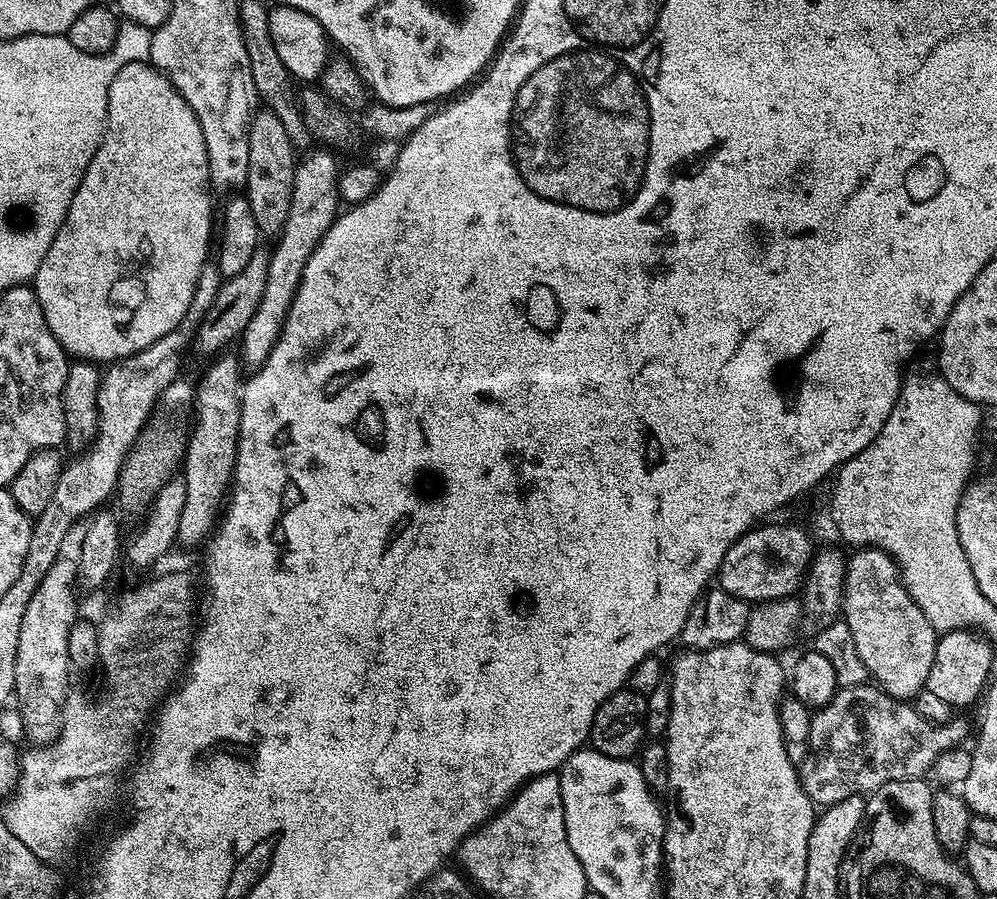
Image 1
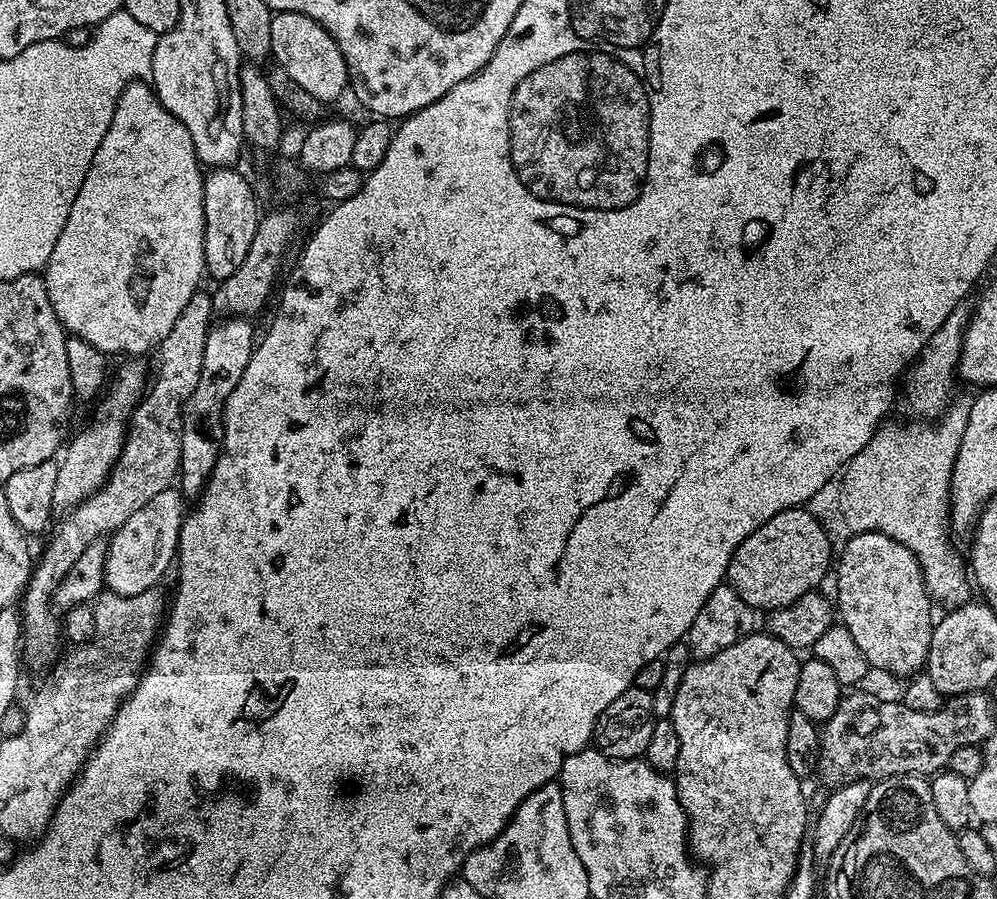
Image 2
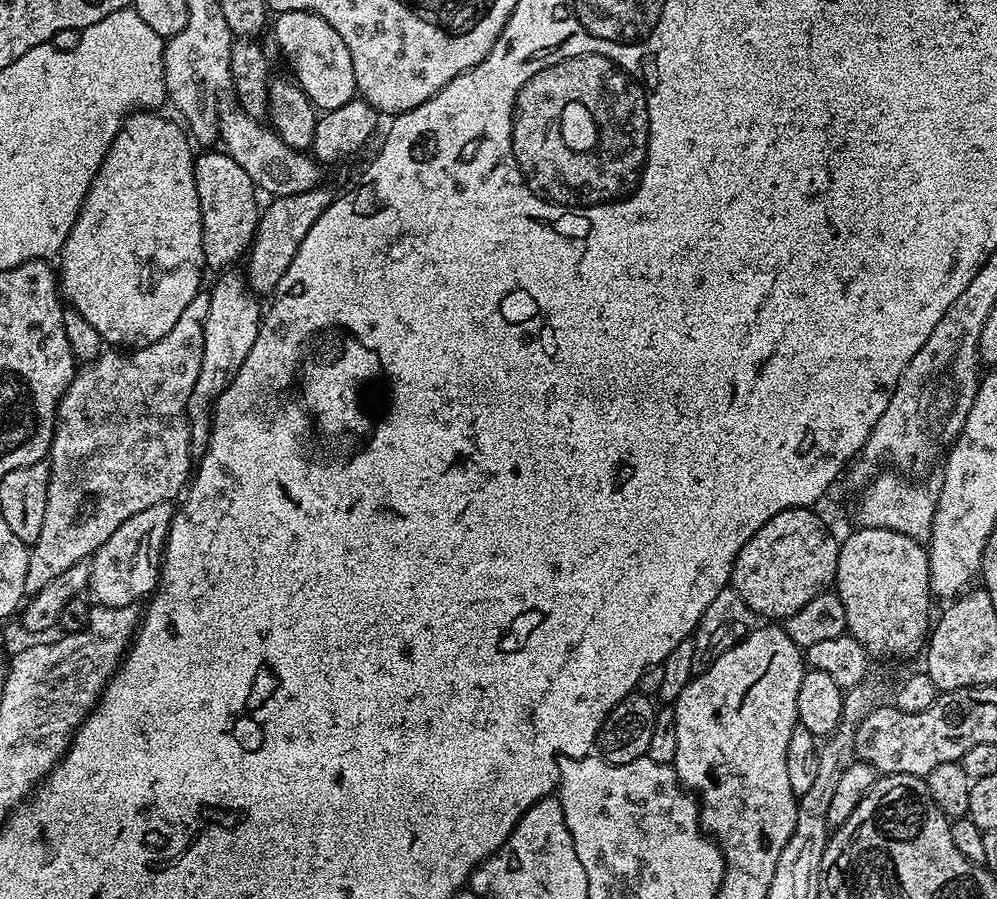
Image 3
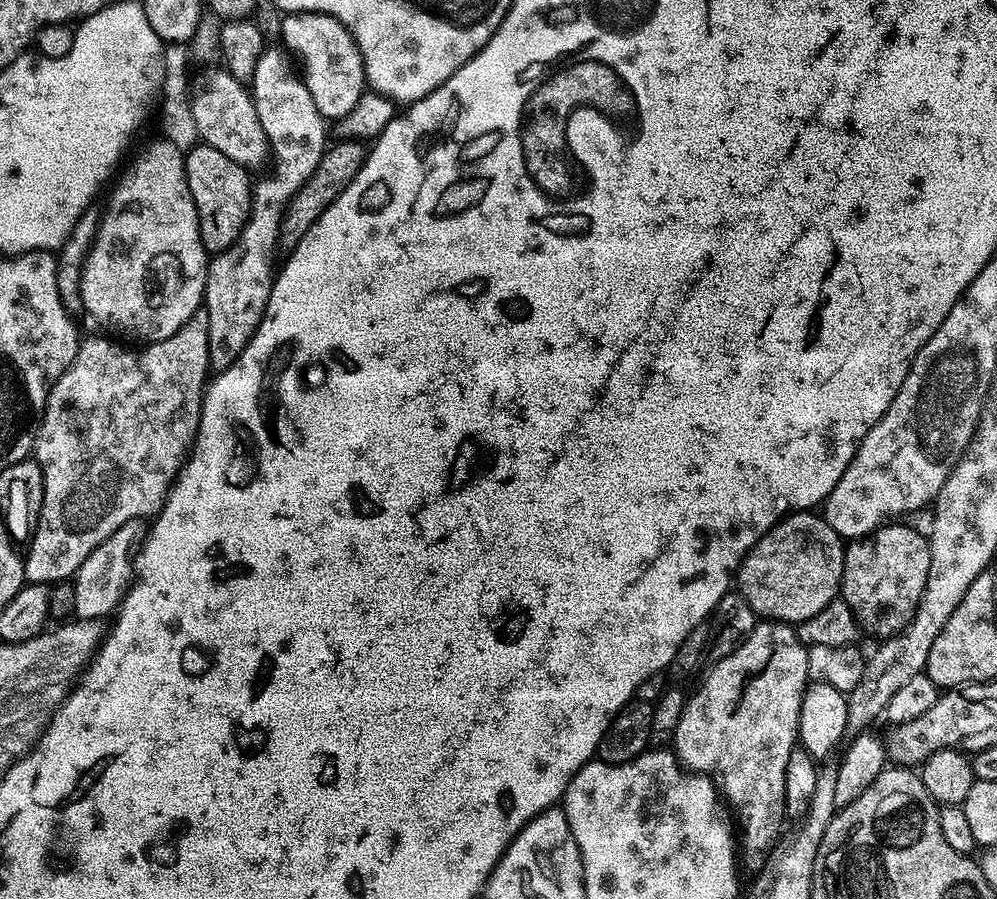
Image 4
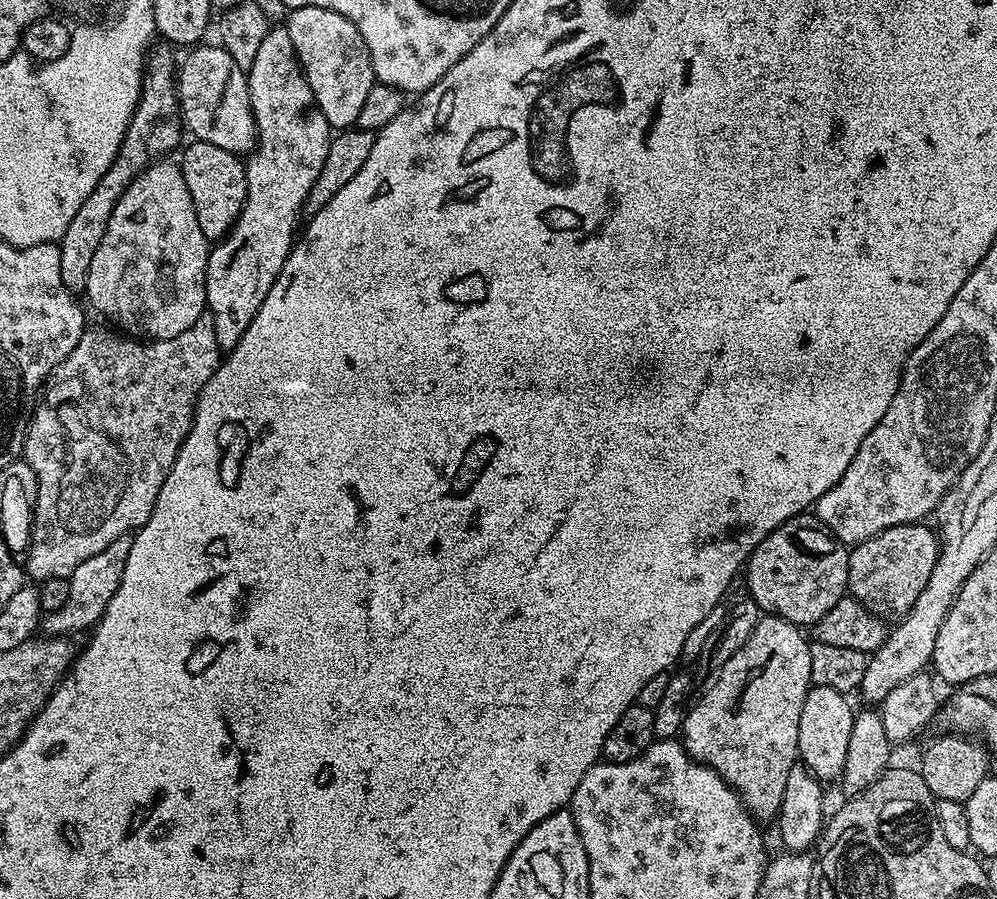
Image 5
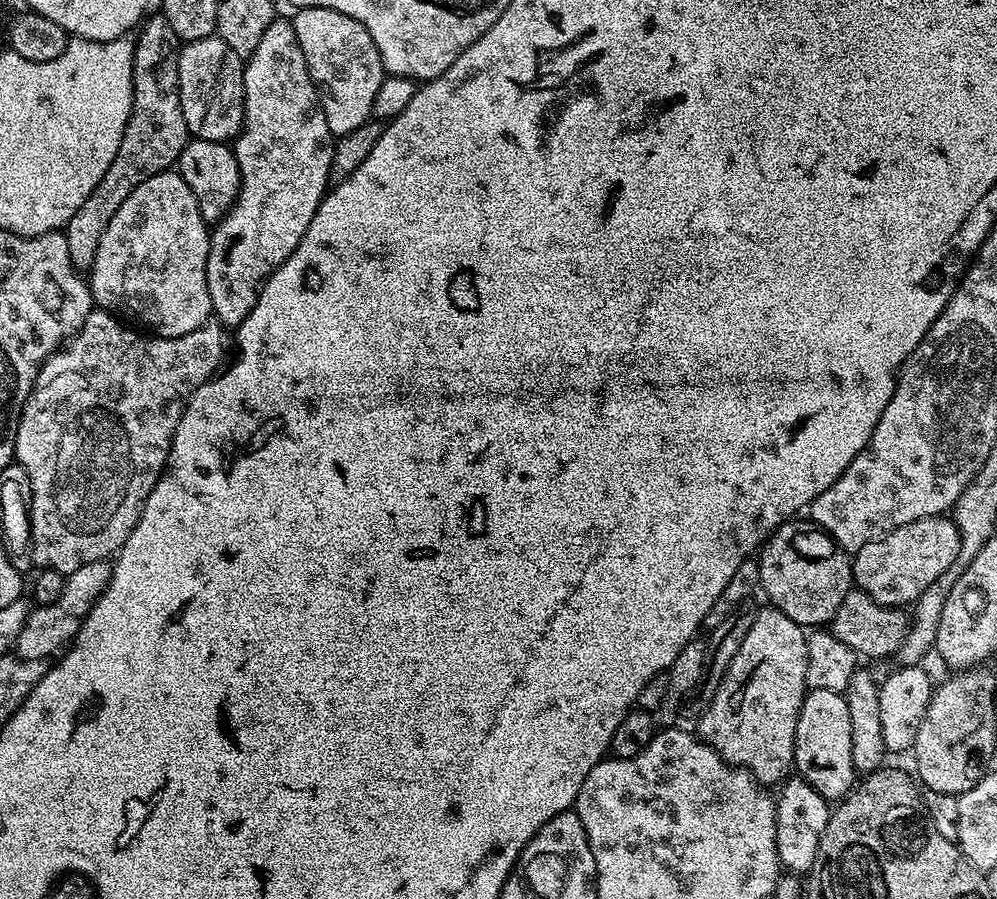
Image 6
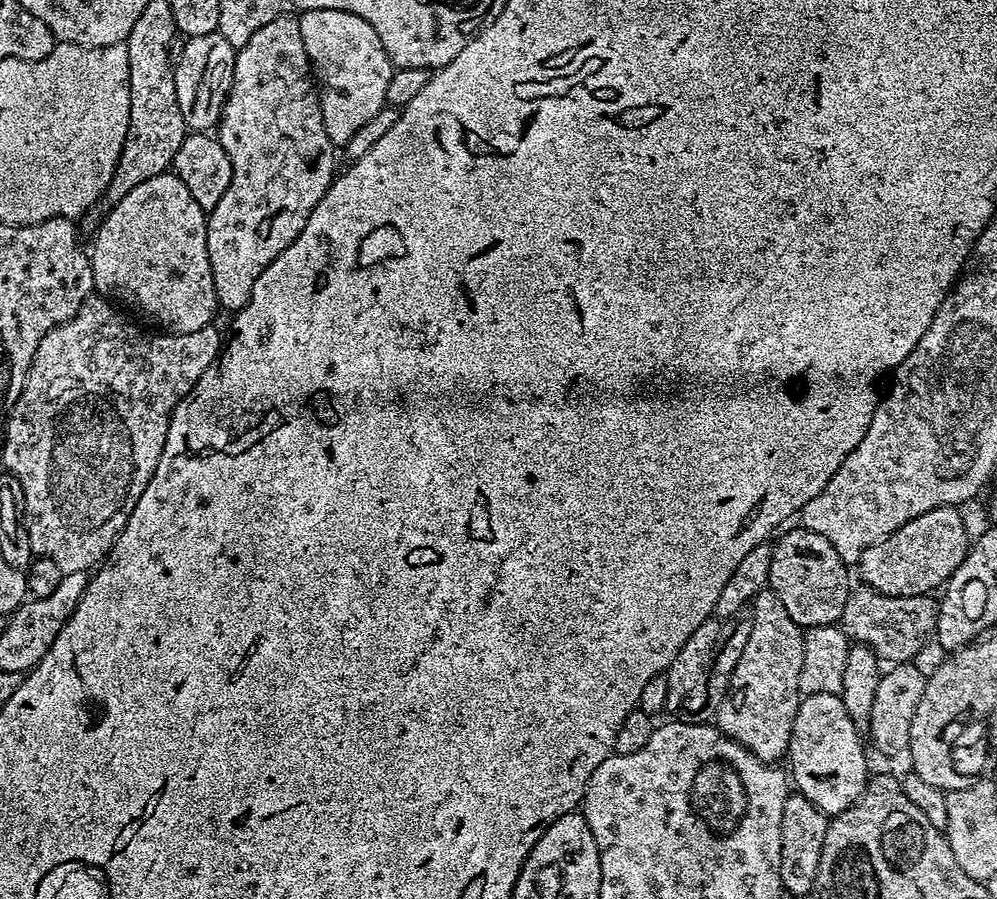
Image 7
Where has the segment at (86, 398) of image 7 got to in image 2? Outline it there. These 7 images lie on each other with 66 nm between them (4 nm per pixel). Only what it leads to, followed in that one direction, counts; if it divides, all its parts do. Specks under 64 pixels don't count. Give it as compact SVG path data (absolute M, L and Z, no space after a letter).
M198 290L190 298L186 310L174 322L170 334L160 341L155 349L156 373L150 376L150 387L144 392L142 399L136 404L130 419L130 427L127 429L127 440L121 450L120 458L113 466L112 472L107 480L96 492L90 494L85 500L71 511L63 513L59 517L60 525L51 529L52 537L48 540L48 545L44 548L44 553L38 556L32 569L32 574L28 578L28 584L22 593L24 600L24 610L22 609L22 656L32 668L44 668L56 663L61 655L60 640L62 642L62 624L58 619L58 613L52 607L52 595L54 590L58 590L58 582L66 578L66 573L70 571L70 566L78 562L82 550L90 546L90 542L107 537L122 526L130 514L134 514L139 507L145 506L154 494L159 494L162 490L173 487L180 471L180 435L184 430L184 401L198 386L198 374L202 374L202 354L206 354L206 338L208 329L214 323L214 309L212 307L212 297L204 290Z

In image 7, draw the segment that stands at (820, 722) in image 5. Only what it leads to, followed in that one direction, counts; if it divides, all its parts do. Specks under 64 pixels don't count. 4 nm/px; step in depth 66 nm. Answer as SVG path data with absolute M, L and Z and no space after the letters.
M814 694L801 699L794 726L788 743L787 763L792 763L790 780L795 791L805 796L825 816L837 816L842 810L849 808L856 799L864 793L870 779L868 772L868 756L864 753L862 733L856 729L850 714L846 714L846 706L834 694Z

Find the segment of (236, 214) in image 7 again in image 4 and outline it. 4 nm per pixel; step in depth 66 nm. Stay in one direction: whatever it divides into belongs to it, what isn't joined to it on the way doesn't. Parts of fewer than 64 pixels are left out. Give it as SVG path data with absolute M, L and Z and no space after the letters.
M265 47L262 58L258 58L258 66L250 81L250 91L256 117L262 122L262 130L266 130L271 151L280 155L280 172L265 180L255 181L252 212L248 215L242 234L234 246L225 252L215 253L208 261L203 307L208 314L208 366L216 374L225 372L236 361L238 354L242 354L256 333L256 327L264 320L274 279L272 247L275 249L278 244L283 208L310 178L310 174L314 174L329 143L328 132L324 129L326 117L318 110L318 106L314 106L314 98L310 98L310 90L306 90L289 53L277 48Z

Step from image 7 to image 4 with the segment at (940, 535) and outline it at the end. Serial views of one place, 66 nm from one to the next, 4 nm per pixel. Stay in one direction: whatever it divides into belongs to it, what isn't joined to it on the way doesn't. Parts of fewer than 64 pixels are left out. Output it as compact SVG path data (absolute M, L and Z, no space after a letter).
M888 522L849 543L844 550L844 577L840 583L840 596L850 606L856 623L861 629L873 632L878 638L889 638L903 631L916 614L916 607L926 586L926 574L930 574L930 546L927 535L904 524Z

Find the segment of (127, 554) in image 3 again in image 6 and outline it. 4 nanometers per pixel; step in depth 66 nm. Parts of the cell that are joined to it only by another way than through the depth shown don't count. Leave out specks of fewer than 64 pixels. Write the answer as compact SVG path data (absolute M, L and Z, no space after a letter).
M105 560L87 563L86 566L67 573L62 598L58 598L58 602L53 604L36 606L29 611L26 626L22 626L22 634L18 634L16 639L15 655L21 660L38 661L43 661L44 656L55 657L76 635L80 624L88 616L89 610L96 604L97 598L103 594L111 579L111 563Z

